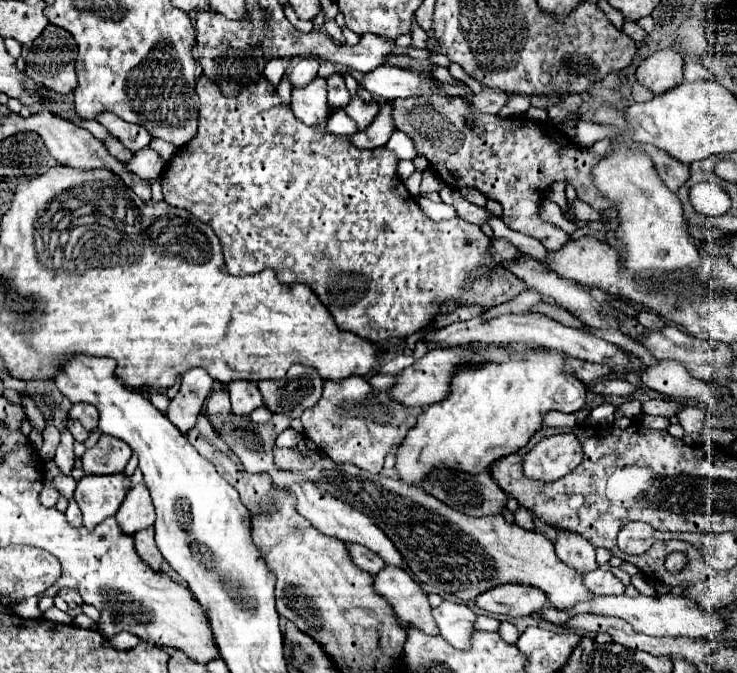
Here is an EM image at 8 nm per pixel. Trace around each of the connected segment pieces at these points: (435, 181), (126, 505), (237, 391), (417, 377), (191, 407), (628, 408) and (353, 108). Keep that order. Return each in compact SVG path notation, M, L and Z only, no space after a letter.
M425 170L423 180L421 180L421 192L419 196L427 196L429 192L439 192L445 186L445 182L435 174L435 170Z
M135 484L125 494L123 504L119 506L117 524L125 534L135 534L137 530L149 528L155 522L155 510L149 496L149 490L145 484Z
M235 380L235 382L229 382L227 392L231 396L231 406L237 416L249 416L255 408L263 406L263 398L257 388L257 382Z
M457 346L457 348L433 348L429 350L421 360L417 360L415 364L407 366L405 370L401 370L395 376L395 384L387 390L387 396L393 400L399 400L401 404L409 406L409 408L425 408L429 404L435 404L439 400L445 398L445 394L449 392L449 380L451 380L451 372L457 366L465 366L469 364L477 364L479 358L483 358L483 354L477 348L471 346Z
M191 368L181 376L181 388L167 410L167 418L181 430L181 434L195 426L203 402L213 392L213 384L213 378L203 368Z
M623 402L623 404L617 406L617 410L623 412L623 416L633 420L633 418L637 418L641 414L641 402Z
M353 96L351 102L349 102L347 108L345 108L347 116L349 116L351 120L355 120L357 130L365 130L365 128L373 122L373 118L377 116L377 110L379 110L379 106L377 106L375 102L367 104L367 102L363 102L361 98L357 98L357 96Z

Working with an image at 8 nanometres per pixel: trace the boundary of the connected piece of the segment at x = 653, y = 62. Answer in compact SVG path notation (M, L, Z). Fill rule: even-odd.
M675 48L659 50L639 64L635 76L651 92L661 94L683 82L683 56Z

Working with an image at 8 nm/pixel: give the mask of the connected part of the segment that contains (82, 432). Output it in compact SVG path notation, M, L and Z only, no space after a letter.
M69 420L69 422L67 422L67 428L71 430L71 434L73 434L73 438L75 438L77 442L85 442L85 440L89 438L89 434L91 434L91 432L87 432L87 430L85 430L79 422L75 422L75 420Z

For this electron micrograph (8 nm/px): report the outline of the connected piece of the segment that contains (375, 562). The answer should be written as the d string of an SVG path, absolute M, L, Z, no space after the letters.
M345 542L345 546L347 546L347 552L349 552L353 564L369 574L377 574L385 566L385 562L377 554L373 554L371 550L367 550L359 544L349 544L349 542Z

